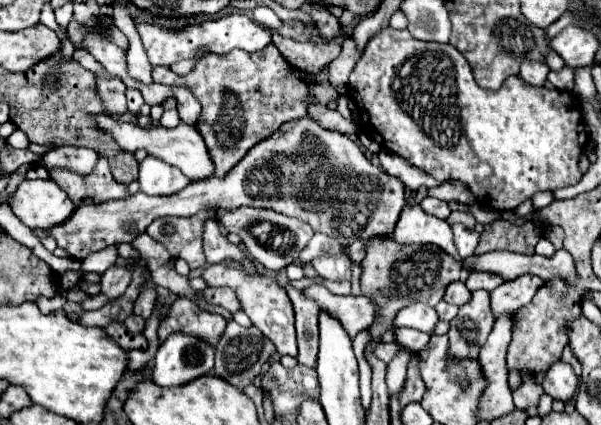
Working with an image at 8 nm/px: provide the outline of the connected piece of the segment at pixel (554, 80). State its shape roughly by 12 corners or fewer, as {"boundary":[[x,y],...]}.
{"boundary":[[564,66],[548,74],[556,90],[574,88],[574,72]]}

